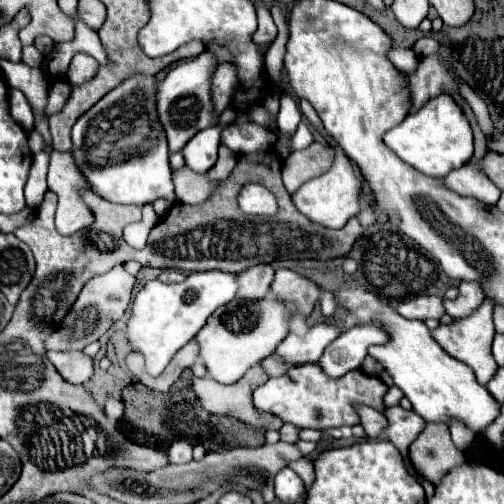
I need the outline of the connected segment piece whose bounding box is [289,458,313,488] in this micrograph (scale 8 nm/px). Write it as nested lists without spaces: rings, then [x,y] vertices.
[[[301,458],[301,460],[293,462],[293,464],[289,464],[289,468],[293,468],[293,470],[303,478],[305,488],[309,488],[309,484],[313,482],[313,462],[311,462],[311,460]]]

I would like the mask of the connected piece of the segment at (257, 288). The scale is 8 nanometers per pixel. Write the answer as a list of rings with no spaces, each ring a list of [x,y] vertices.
[[[259,264],[241,272],[239,276],[239,300],[263,300],[269,294],[269,286],[273,282],[273,268]]]

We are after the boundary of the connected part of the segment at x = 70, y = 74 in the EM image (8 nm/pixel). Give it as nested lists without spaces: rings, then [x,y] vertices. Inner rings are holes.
[[[77,52],[73,56],[73,66],[69,66],[67,70],[67,78],[71,80],[71,84],[85,84],[97,74],[97,70],[99,70],[99,64],[93,56],[85,52]]]

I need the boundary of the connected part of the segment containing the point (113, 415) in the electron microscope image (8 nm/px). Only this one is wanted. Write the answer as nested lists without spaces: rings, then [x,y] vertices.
[[[109,398],[107,404],[105,404],[105,414],[113,422],[119,422],[121,420],[121,414],[123,414],[123,402],[121,400],[115,400],[115,398]]]

